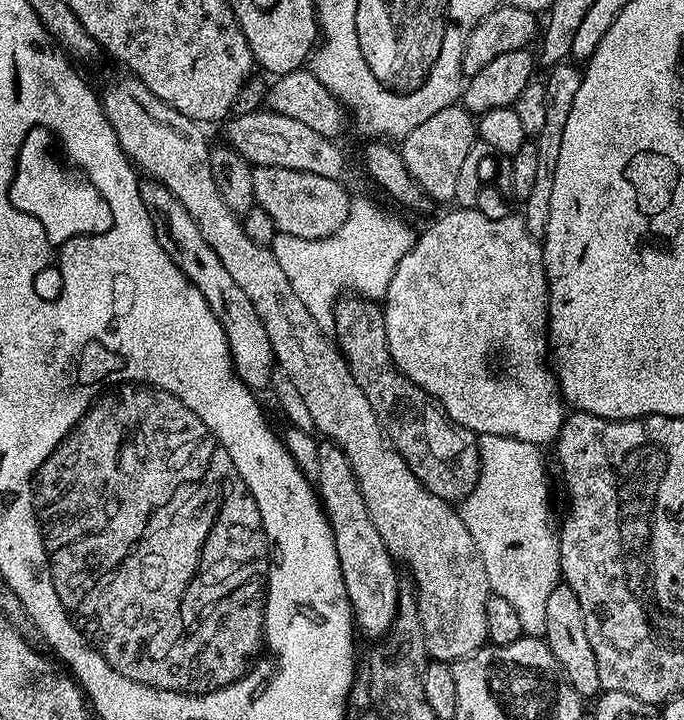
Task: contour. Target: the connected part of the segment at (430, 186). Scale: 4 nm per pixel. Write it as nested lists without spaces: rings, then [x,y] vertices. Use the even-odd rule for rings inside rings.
[[[459,103],[438,110],[431,118],[426,118],[422,126],[414,126],[410,134],[402,137],[398,151],[406,164],[406,170],[418,182],[418,186],[434,202],[455,201],[454,190],[458,183],[458,173],[466,154],[474,151],[478,144],[478,124],[473,113]]]

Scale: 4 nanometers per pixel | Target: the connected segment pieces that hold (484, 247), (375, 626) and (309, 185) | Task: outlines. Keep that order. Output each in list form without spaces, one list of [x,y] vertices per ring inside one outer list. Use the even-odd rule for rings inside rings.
[[[453,207],[453,212],[440,216],[428,229],[417,235],[416,243],[405,254],[402,262],[394,270],[394,278],[390,278],[390,286],[386,290],[382,307],[386,322],[386,342],[396,363],[396,369],[410,382],[414,382],[443,408],[451,420],[458,422],[459,427],[469,428],[477,437],[490,434],[502,434],[506,438],[518,438],[518,442],[530,442],[541,446],[551,445],[559,437],[560,427],[564,425],[566,405],[560,394],[558,377],[550,363],[550,345],[548,342],[548,279],[544,269],[544,250],[541,241],[530,234],[524,225],[524,217],[510,214],[506,218],[486,218],[475,208]]]
[[[331,442],[320,444],[318,478],[314,484],[324,512],[332,524],[338,566],[342,566],[342,578],[346,582],[346,594],[352,607],[355,627],[361,637],[369,636],[369,641],[379,641],[387,636],[396,611],[400,609],[400,593],[396,584],[397,565],[382,542],[382,534],[378,534],[374,522],[370,522],[370,514],[366,510],[366,502],[362,498],[354,470],[338,445]]]
[[[270,166],[253,167],[252,177],[256,207],[270,216],[277,233],[294,238],[321,240],[334,234],[334,230],[346,222],[350,197],[345,185],[330,178],[322,178],[322,174],[306,174],[302,170]]]

